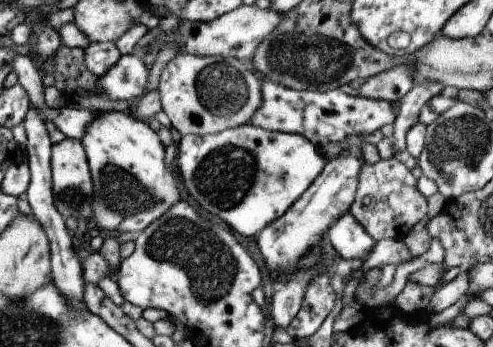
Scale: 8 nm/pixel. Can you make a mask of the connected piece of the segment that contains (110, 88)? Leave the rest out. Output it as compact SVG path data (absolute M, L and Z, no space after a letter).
M132 54L121 55L109 71L98 78L100 97L111 100L140 97L145 93L148 70L142 58L136 58Z

